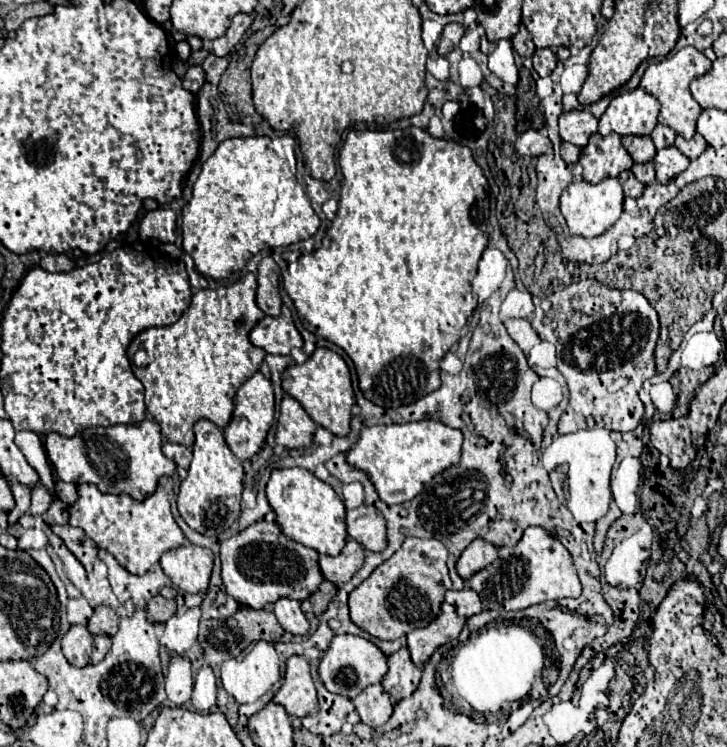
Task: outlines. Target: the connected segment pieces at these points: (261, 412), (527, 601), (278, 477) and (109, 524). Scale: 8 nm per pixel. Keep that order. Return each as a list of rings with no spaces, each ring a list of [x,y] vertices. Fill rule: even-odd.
[[[258,371],[254,373],[250,379],[246,379],[234,399],[234,411],[232,411],[232,419],[230,423],[224,427],[224,439],[230,447],[230,451],[246,461],[252,459],[264,445],[266,433],[270,431],[274,421],[274,391],[272,391],[272,383]]]
[[[528,527],[516,547],[506,559],[498,557],[494,563],[478,571],[470,579],[470,587],[480,595],[484,609],[520,611],[536,603],[564,597],[580,597],[580,581],[566,547],[546,533],[542,527]]]
[[[302,467],[274,469],[266,485],[266,499],[276,513],[276,523],[280,525],[282,533],[296,543],[302,543],[320,555],[338,555],[346,545],[346,509],[334,489],[314,477],[314,473]]]
[[[168,477],[158,479],[158,489],[146,499],[138,501],[126,493],[112,495],[102,493],[96,485],[80,483],[78,501],[70,505],[70,525],[80,527],[88,539],[92,539],[98,549],[108,551],[116,561],[130,573],[142,575],[152,563],[158,563],[160,555],[168,549],[180,547],[184,543],[184,533],[176,525],[170,513],[172,483]]]

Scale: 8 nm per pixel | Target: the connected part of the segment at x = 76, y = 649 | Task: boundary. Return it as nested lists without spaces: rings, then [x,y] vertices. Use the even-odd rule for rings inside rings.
[[[72,625],[62,639],[64,657],[74,667],[84,667],[92,651],[92,641],[94,641],[94,635],[88,631],[86,625]]]

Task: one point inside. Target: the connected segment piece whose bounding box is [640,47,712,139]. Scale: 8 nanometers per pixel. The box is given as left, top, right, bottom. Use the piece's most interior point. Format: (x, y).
(668, 80)

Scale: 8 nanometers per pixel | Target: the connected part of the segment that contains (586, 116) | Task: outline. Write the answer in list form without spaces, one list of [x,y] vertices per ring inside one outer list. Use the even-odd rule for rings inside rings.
[[[572,109],[560,115],[560,137],[572,145],[584,147],[588,143],[588,137],[596,133],[598,119],[590,111]]]

